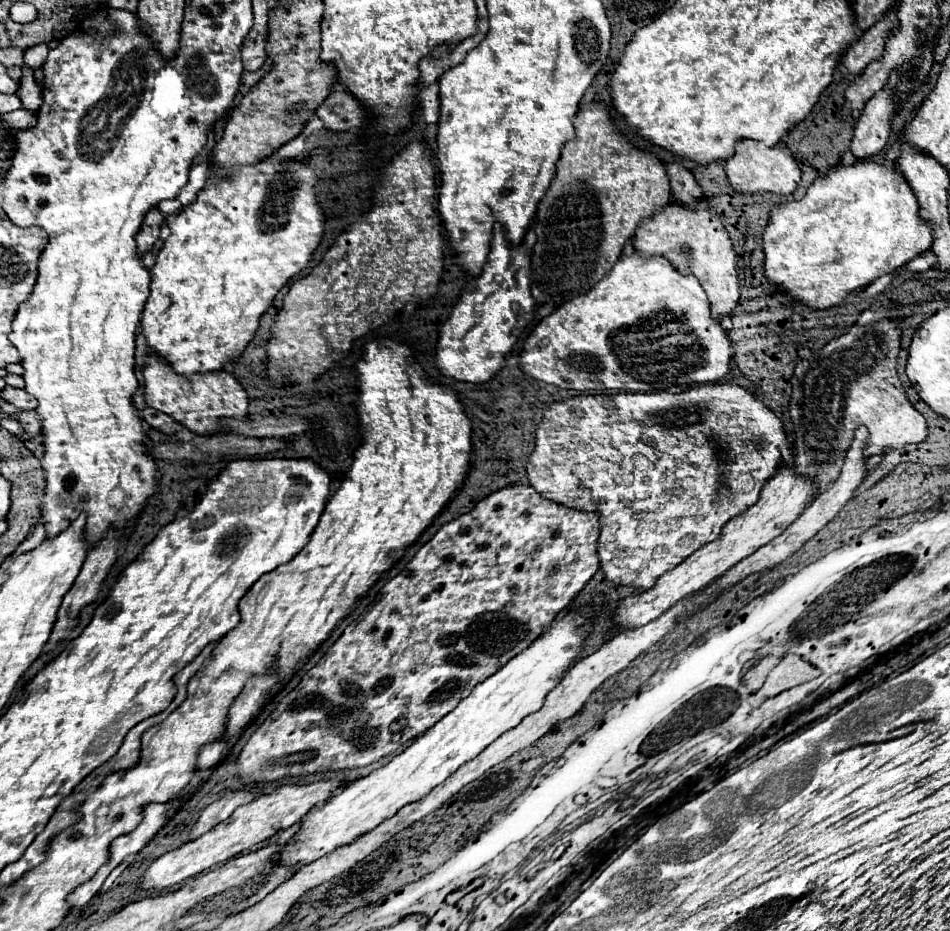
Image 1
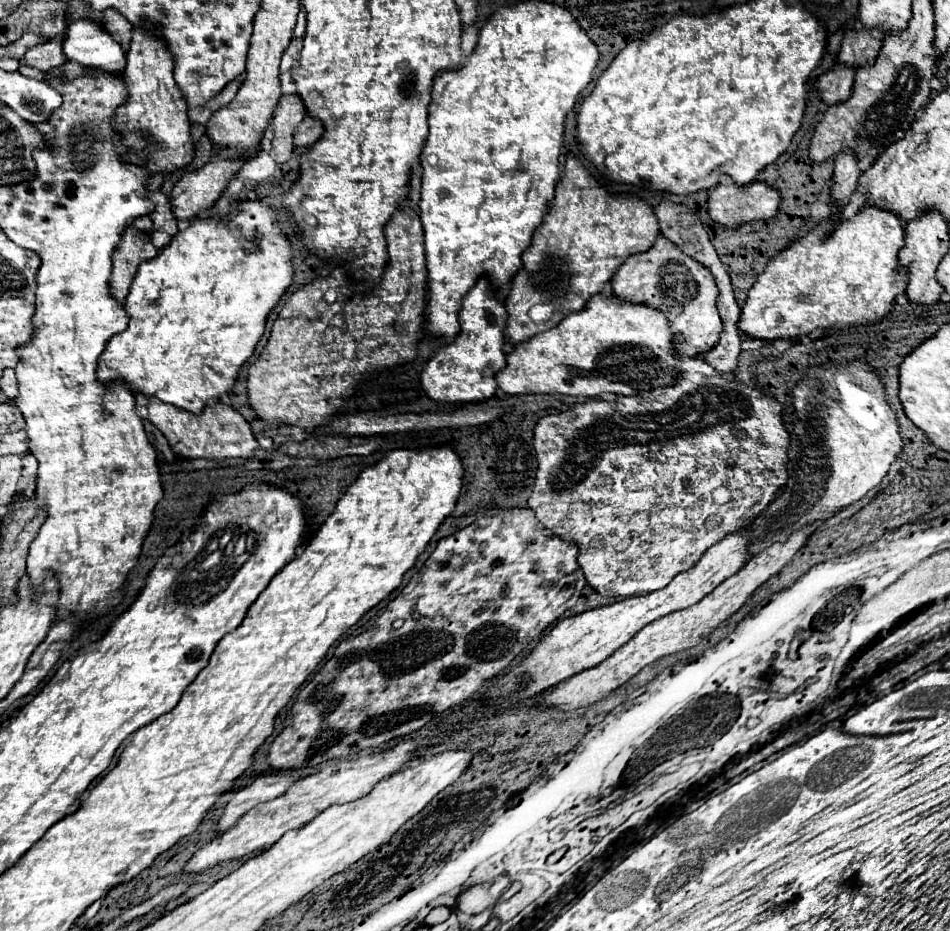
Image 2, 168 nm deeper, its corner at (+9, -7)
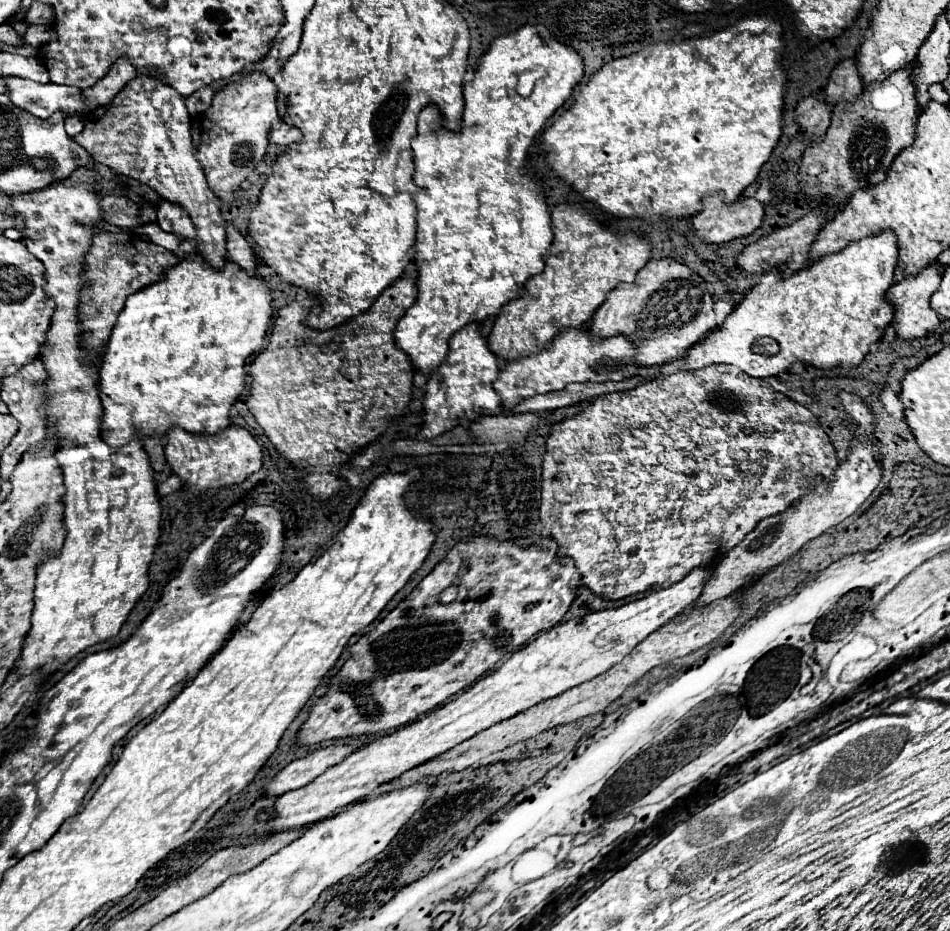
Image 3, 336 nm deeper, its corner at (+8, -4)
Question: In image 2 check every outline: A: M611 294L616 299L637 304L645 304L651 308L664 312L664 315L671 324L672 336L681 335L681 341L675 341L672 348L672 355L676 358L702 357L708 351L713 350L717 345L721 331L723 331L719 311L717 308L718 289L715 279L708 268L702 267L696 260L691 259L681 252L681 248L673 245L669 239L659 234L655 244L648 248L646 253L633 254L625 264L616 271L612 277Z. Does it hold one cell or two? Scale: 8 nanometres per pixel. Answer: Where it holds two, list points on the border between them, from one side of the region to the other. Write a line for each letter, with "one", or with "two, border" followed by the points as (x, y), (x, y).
A: one

